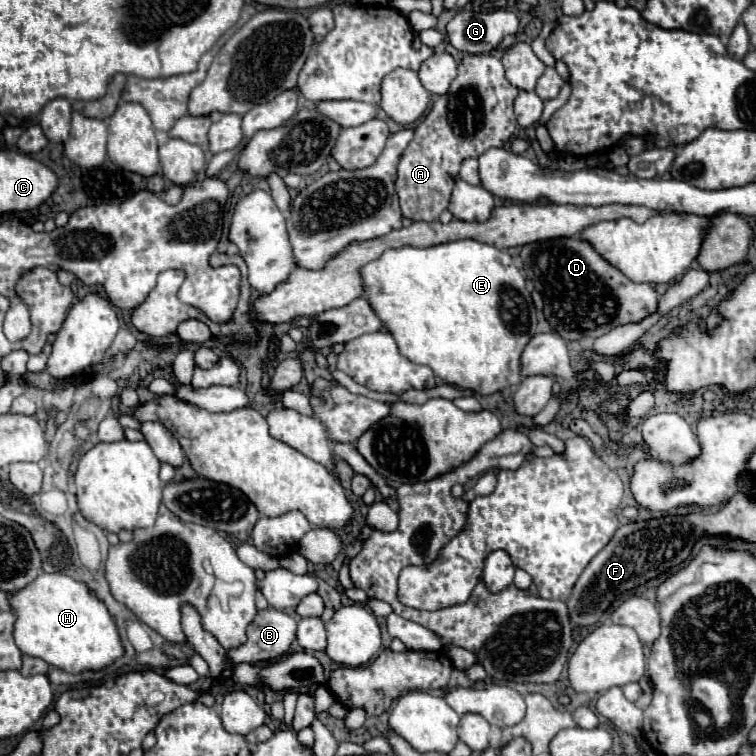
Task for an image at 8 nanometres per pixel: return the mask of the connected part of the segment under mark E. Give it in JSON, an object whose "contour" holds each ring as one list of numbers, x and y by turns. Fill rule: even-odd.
{"contour":[[457,240,457,242,447,242,447,244,439,244,439,246,429,246,429,248,401,246,397,250,385,250,385,254,381,254,379,260,365,264,361,268,361,282,363,282,363,298,373,306,373,312,377,314,377,318,381,318,383,326,393,334,401,354,415,364,429,366,435,372,435,376,439,376,447,384,463,388,463,390,473,390,479,394,495,394,495,392,515,386,523,380,519,358,521,358,523,348,531,340,531,336,537,332,537,312,535,312,535,306,531,300,531,294,525,288,525,278,523,278,521,270,513,264,513,258,505,250,499,250,495,246,489,246,489,244,483,244,477,240]]}

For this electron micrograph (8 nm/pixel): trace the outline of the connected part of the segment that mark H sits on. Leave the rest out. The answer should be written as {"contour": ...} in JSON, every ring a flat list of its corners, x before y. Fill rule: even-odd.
{"contour":[[41,574,35,578,33,584,13,594,9,602,17,614,15,644,23,654,43,658,51,666,57,666,71,674,81,674,85,670,103,670,125,654,113,616,109,614,107,606,97,598,97,594,91,588,87,588,85,582,77,582,65,574]]}

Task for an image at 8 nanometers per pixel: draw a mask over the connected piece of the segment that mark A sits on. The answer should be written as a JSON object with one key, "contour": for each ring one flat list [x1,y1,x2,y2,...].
{"contour":[[469,54,459,62,449,92,433,102,431,112,417,126,413,142,399,160,395,190,407,218,425,222,437,220,449,204,463,158,479,158,487,148,503,148,509,144,517,128,513,112,517,92,519,90,505,78,503,64,497,56]]}

